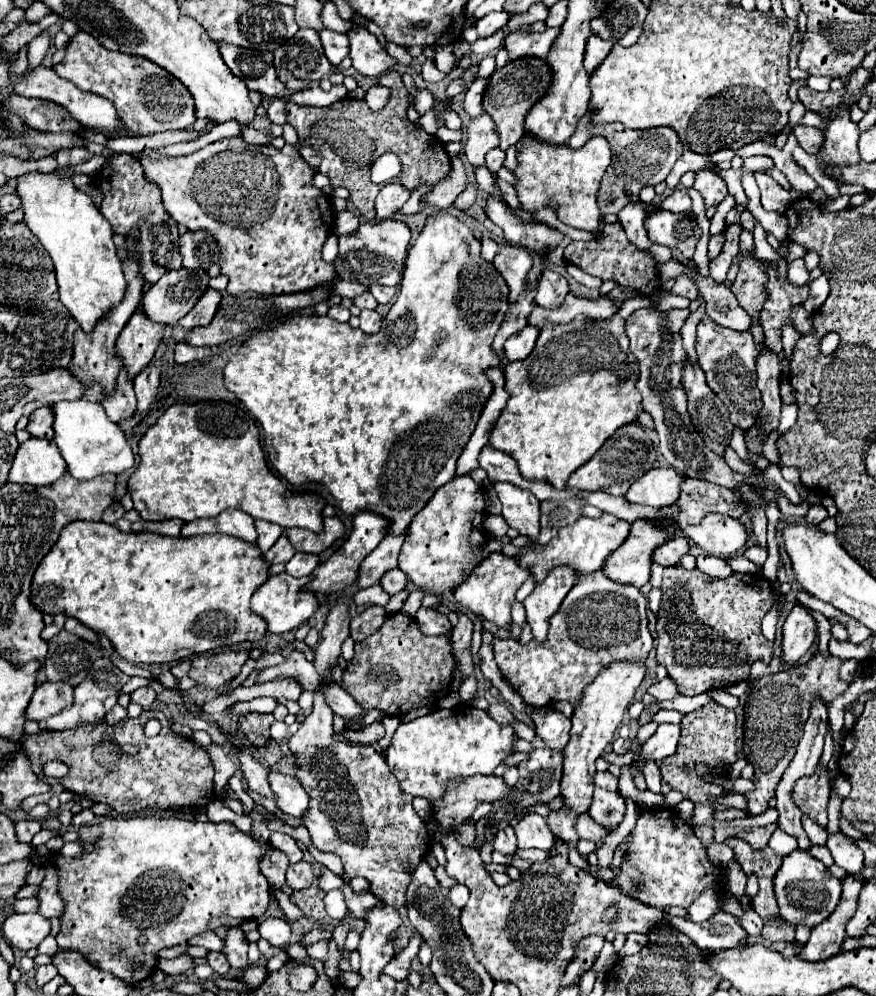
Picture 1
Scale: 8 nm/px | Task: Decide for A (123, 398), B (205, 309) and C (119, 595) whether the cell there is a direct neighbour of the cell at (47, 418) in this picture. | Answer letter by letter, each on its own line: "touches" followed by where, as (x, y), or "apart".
A: apart
B: apart
C: apart

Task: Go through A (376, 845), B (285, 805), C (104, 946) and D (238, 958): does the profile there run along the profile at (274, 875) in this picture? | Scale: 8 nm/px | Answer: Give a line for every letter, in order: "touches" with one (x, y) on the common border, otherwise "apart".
A: apart
B: apart
C: touches (261, 870)
D: apart

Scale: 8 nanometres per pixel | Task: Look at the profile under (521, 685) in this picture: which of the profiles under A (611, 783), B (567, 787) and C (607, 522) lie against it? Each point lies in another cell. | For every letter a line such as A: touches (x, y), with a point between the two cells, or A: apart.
A: apart
B: touches (601, 670)
C: touches (590, 573)

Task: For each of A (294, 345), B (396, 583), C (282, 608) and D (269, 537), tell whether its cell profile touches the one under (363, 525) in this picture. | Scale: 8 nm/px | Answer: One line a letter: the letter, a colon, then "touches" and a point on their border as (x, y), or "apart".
A: touches (375, 513)
B: apart
C: touches (309, 588)
D: apart

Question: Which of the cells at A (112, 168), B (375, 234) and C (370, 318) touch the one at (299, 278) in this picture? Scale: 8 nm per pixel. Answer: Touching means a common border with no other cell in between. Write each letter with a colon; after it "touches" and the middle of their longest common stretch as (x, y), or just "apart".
A: touches (160, 192)
B: touches (333, 269)
C: apart

